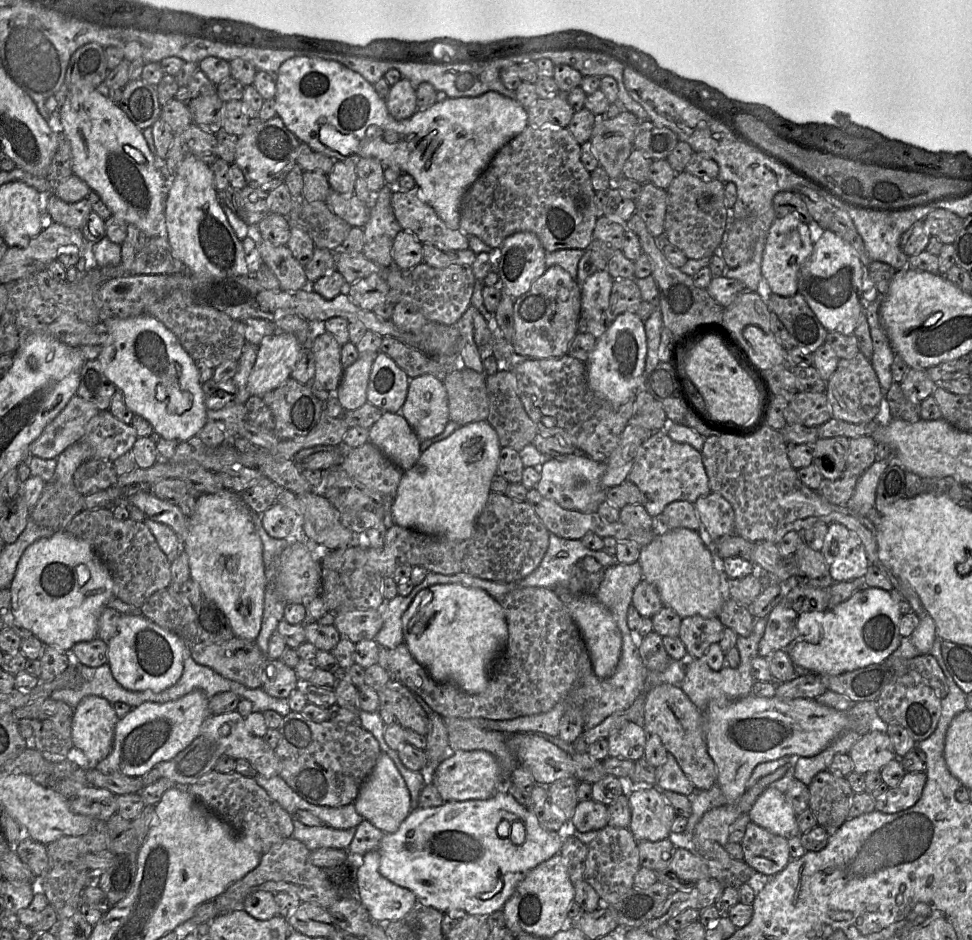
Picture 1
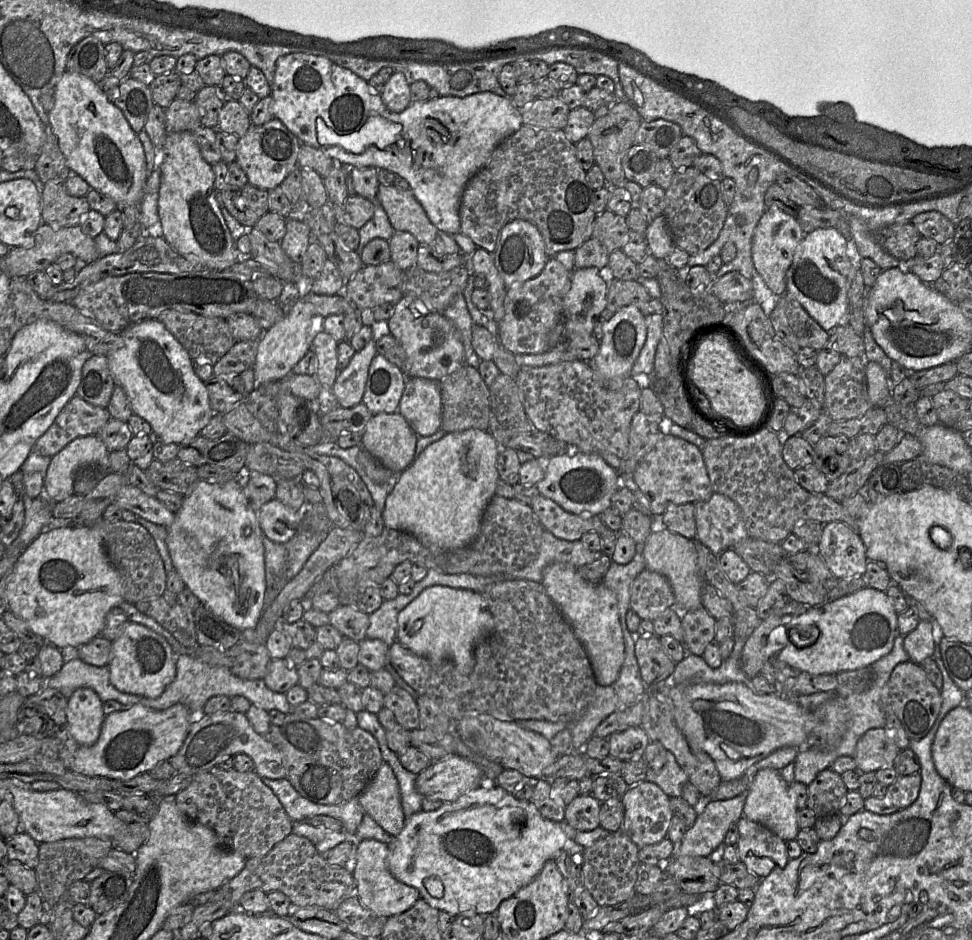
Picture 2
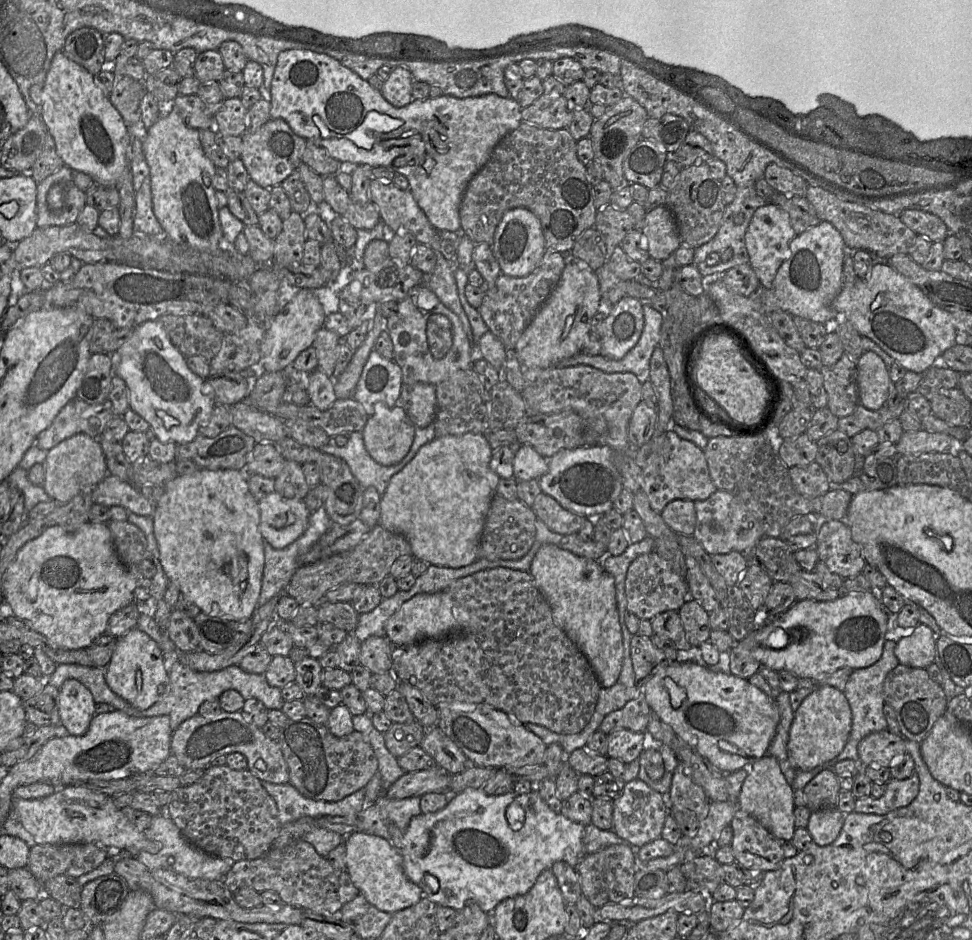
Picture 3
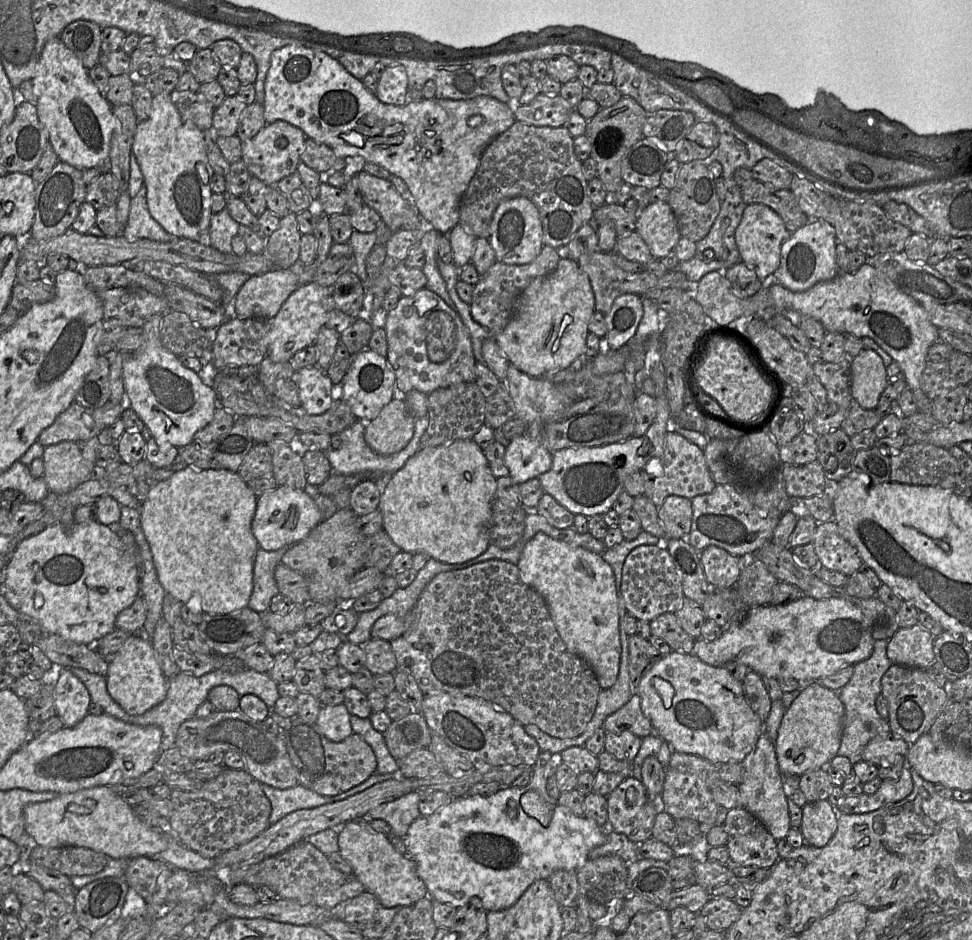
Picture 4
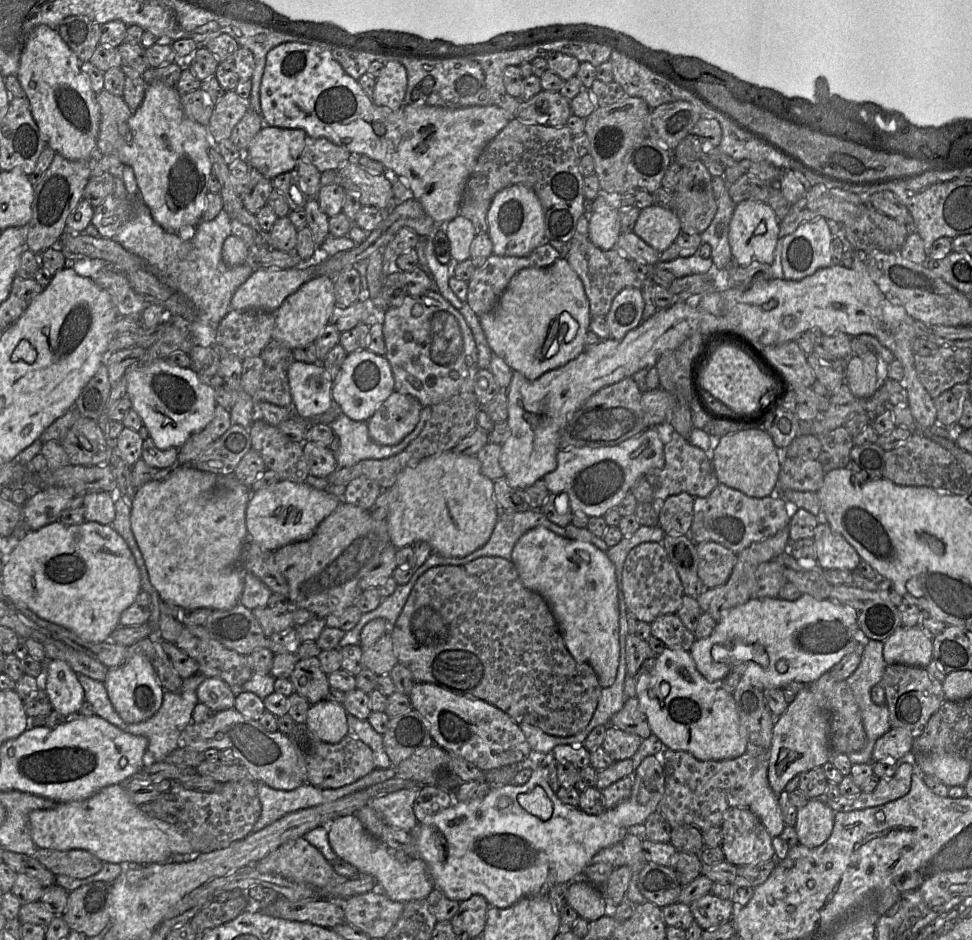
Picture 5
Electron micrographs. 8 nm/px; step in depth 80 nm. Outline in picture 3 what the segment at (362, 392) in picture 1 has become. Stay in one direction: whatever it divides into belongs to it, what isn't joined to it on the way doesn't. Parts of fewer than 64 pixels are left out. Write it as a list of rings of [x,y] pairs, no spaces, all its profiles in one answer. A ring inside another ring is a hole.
[[[374,313],[374,319],[369,317],[369,315],[368,315],[368,317],[367,317],[368,333],[367,333],[365,340],[361,344],[361,346],[353,353],[352,359],[351,359],[350,363],[348,364],[347,368],[345,369],[345,371],[337,379],[334,379],[334,392],[335,392],[335,395],[337,398],[349,399],[349,398],[353,397],[357,383],[360,379],[361,373],[365,366],[365,363],[367,362],[367,359],[368,359],[370,353],[374,350],[375,343],[376,343],[380,333],[383,331],[383,330],[381,330],[380,325],[377,325],[377,323],[375,322],[376,314],[377,313]]]

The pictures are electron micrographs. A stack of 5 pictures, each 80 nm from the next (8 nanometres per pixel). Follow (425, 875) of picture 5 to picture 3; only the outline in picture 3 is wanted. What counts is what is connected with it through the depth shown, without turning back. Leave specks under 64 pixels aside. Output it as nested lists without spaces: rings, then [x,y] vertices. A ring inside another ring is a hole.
[[[353,832],[344,837],[346,872],[366,900],[381,911],[396,913],[416,904],[422,897],[421,888],[412,882],[403,869],[403,856],[391,840],[366,832]]]

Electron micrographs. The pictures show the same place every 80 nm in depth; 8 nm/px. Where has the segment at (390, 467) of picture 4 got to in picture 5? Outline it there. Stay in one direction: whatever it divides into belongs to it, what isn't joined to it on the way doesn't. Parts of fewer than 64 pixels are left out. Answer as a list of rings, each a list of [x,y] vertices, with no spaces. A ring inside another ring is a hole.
[[[422,407],[419,421],[414,430],[400,443],[393,446],[376,444],[369,437],[368,424],[354,421],[341,413],[329,425],[340,439],[340,448],[333,453],[338,468],[347,468],[366,459],[385,459],[402,452],[418,437],[426,421],[430,418],[431,407]]]

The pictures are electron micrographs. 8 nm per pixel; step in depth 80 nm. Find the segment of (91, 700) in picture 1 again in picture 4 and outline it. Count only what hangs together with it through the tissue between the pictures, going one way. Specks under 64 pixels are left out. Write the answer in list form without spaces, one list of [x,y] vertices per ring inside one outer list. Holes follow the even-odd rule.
[[[60,668],[54,685],[56,715],[65,727],[73,727],[88,714],[90,694],[69,668]]]

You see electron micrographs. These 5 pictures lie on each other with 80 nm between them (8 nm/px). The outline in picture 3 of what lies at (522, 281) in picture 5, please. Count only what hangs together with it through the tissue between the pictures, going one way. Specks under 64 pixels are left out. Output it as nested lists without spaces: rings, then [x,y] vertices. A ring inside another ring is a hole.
[[[571,254],[566,255],[566,265],[559,282],[522,333],[513,354],[524,368],[546,369],[580,353],[589,335],[592,318],[598,312],[600,300],[599,281],[595,272],[584,262],[575,260]]]

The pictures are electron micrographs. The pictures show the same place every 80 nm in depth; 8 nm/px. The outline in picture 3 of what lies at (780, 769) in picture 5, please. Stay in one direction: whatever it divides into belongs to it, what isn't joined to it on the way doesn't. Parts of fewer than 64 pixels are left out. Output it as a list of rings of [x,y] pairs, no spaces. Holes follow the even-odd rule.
[[[815,686],[794,712],[787,744],[787,763],[804,771],[828,764],[843,750],[851,725],[851,709],[844,692],[832,686]]]

